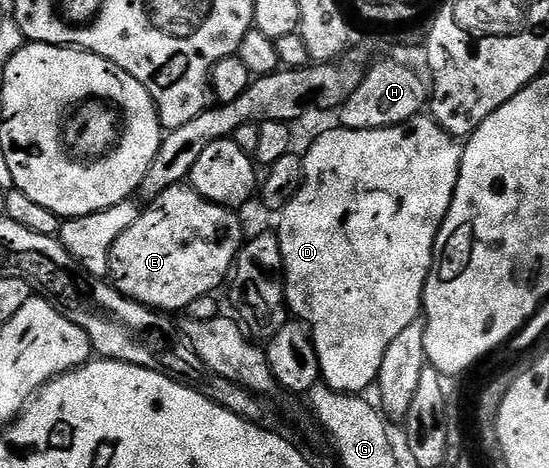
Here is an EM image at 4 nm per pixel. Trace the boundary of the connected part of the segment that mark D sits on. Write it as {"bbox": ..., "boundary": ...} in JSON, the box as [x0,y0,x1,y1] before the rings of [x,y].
{"bbox":[278,113,463,395],"boundary":[[[420,113],[408,123],[398,123],[395,127],[382,127],[368,131],[354,131],[348,127],[336,126],[336,131],[327,131],[311,143],[311,148],[303,155],[303,184],[301,189],[289,201],[289,205],[278,216],[279,244],[283,254],[283,273],[285,290],[290,314],[302,321],[309,328],[312,343],[317,349],[317,361],[322,382],[334,391],[343,391],[347,395],[358,395],[366,392],[366,387],[379,378],[381,361],[385,358],[385,349],[389,349],[393,337],[405,329],[405,325],[416,322],[423,309],[423,290],[431,267],[435,263],[435,242],[441,225],[451,208],[451,202],[457,189],[459,166],[463,160],[460,144],[430,114]]]}

